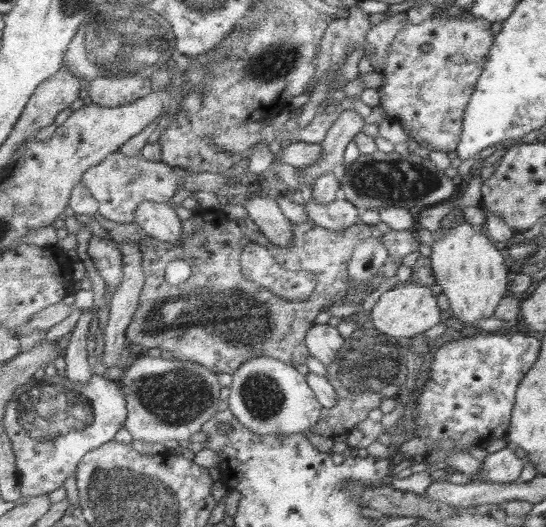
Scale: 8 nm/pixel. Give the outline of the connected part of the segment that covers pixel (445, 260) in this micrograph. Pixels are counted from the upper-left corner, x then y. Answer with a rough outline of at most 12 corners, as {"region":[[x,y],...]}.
{"region":[[466,222],[432,233],[429,264],[452,316],[493,316],[508,272]]}

